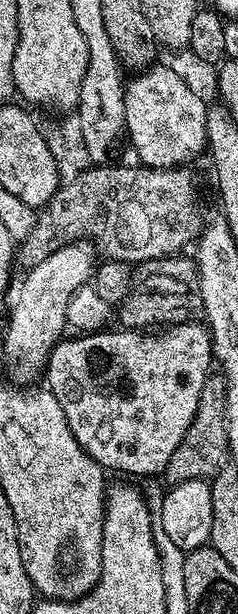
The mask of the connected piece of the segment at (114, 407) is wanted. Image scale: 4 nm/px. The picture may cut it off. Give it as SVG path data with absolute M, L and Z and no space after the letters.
M191 324L172 325L166 331L88 332L75 335L72 341L60 340L47 356L46 388L65 411L77 443L104 470L116 469L135 477L162 474L173 451L177 451L177 443L185 439L185 431L197 411L197 399L201 399L201 387L205 387L205 379L213 369L211 334L202 324Z

